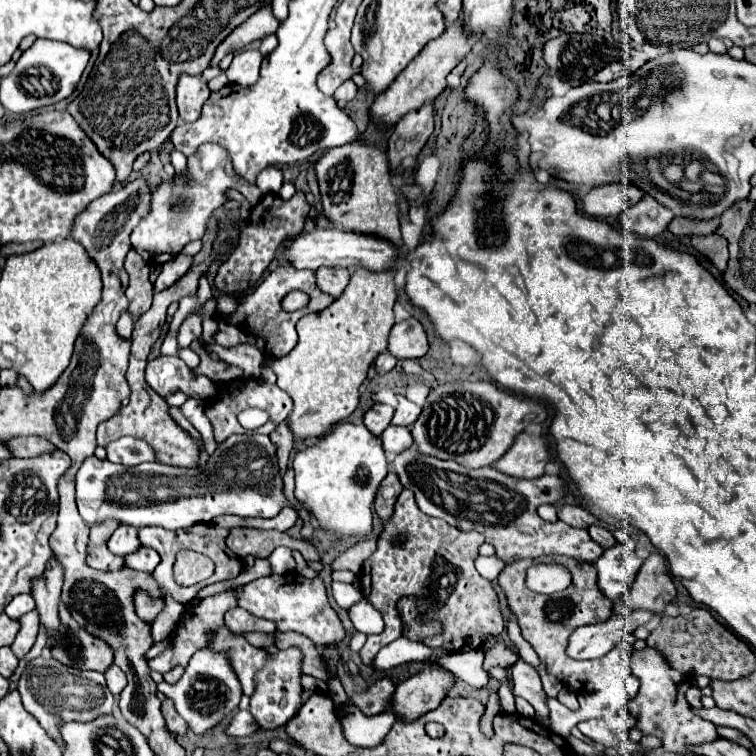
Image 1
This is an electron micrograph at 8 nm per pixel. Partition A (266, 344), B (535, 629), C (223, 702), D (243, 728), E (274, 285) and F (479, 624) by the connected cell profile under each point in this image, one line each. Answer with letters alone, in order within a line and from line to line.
A E
B
C
D
F

